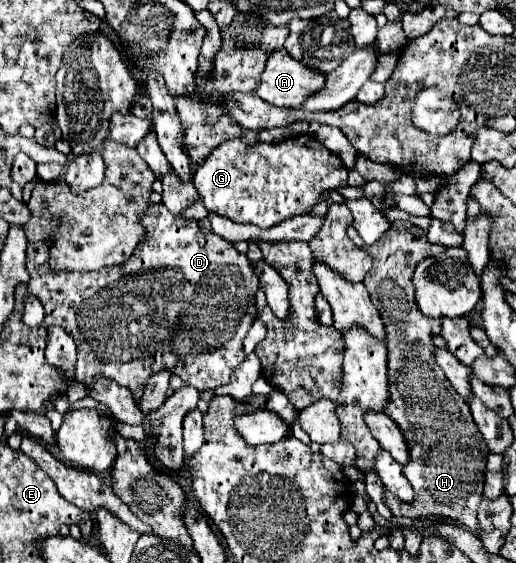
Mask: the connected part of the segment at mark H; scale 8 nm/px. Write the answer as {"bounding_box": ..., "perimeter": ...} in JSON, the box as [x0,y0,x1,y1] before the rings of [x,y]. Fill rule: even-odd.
{"bounding_box":[348,221,490,531],"perimeter":[[[408,221],[392,223],[390,229],[372,245],[366,245],[354,227],[348,227],[348,237],[374,257],[372,269],[364,277],[364,285],[386,323],[390,379],[390,403],[386,407],[386,415],[398,423],[410,445],[410,463],[404,467],[404,475],[416,491],[414,501],[404,503],[388,491],[384,491],[384,501],[396,517],[408,515],[410,519],[418,519],[442,515],[470,531],[476,531],[476,511],[482,499],[484,469],[490,451],[472,421],[468,403],[454,391],[444,377],[444,371],[434,361],[430,335],[440,333],[440,319],[420,315],[410,281],[416,261],[440,253],[440,247],[430,245],[426,231]]]}

